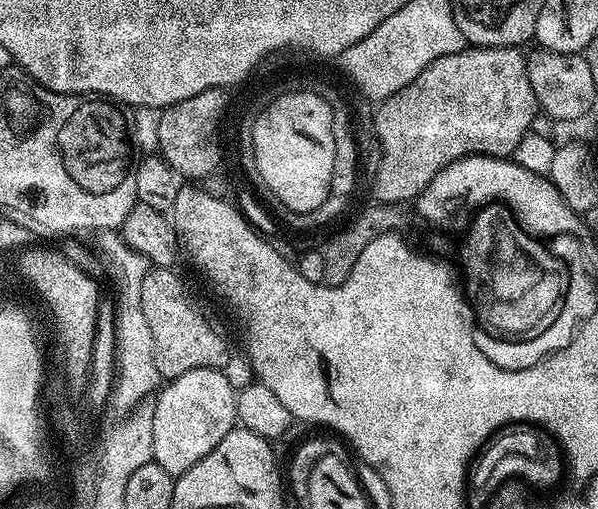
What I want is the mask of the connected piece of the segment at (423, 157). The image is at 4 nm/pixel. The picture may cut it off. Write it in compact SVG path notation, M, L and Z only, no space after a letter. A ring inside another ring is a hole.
M468 46L461 49L457 54L445 54L445 58L437 58L429 66L425 66L425 70L421 70L421 74L417 74L417 78L413 78L413 82L409 82L409 86L399 88L395 93L387 97L385 106L383 106L383 112L380 112L379 130L380 136L383 137L383 142L386 145L386 159L383 160L382 171L379 173L379 196L399 206L404 203L402 200L414 201L423 193L425 186L429 186L429 182L433 182L433 178L440 170L453 162L457 162L463 156L514 157L517 150L517 142L521 142L521 138L525 138L525 134L532 131L534 124L531 123L535 120L535 112L537 113L537 105L535 103L535 95L533 94L533 86L529 86L527 57L519 48L480 48L478 46Z

